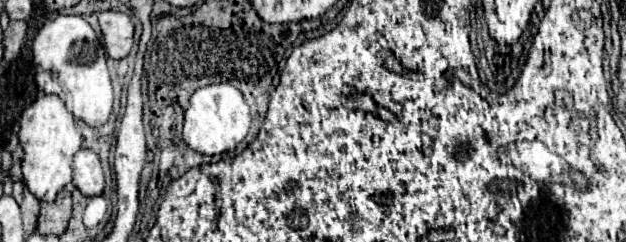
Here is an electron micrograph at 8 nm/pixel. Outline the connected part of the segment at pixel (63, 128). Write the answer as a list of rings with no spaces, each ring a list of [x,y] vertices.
[[[43,95],[29,105],[21,113],[19,143],[23,147],[21,167],[27,189],[41,201],[55,201],[55,195],[73,181],[73,157],[83,147],[83,137],[65,101],[57,95]]]

